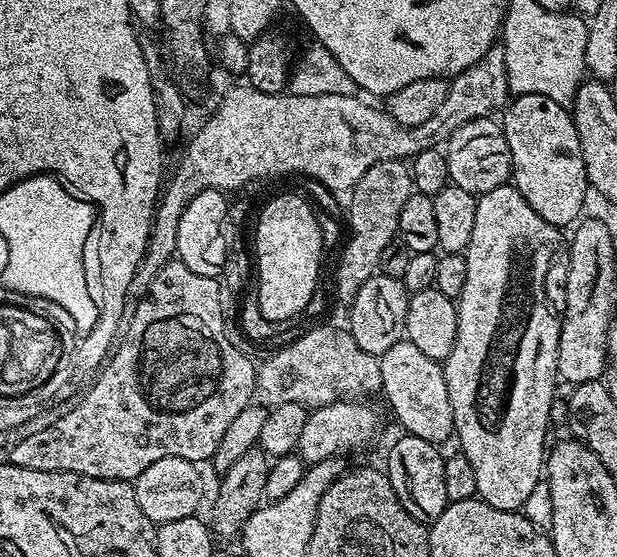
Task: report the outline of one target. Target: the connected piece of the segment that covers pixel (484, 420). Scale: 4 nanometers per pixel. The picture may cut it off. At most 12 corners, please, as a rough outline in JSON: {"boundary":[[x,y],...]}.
{"boundary":[[478,197],[444,362],[477,496],[521,510],[560,385],[567,242]]}

